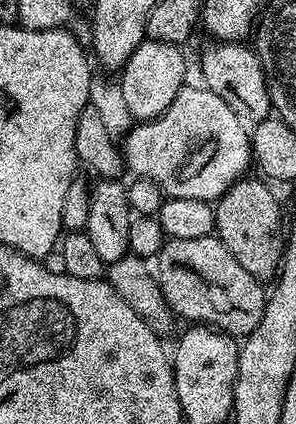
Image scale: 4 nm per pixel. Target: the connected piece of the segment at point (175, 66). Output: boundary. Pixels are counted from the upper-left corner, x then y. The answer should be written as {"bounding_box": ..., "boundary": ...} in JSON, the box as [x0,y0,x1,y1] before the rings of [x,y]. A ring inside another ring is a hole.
{"bounding_box":[120,40,186,122],"boundary":[[[144,40],[132,52],[132,56],[120,71],[120,85],[123,90],[128,112],[138,122],[150,122],[158,118],[176,100],[182,91],[186,78],[186,58],[175,44]]]}

